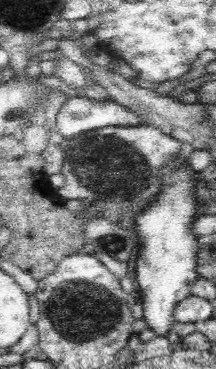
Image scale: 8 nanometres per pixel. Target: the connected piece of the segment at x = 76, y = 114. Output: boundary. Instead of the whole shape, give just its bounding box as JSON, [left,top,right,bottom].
[55,95,142,141]

